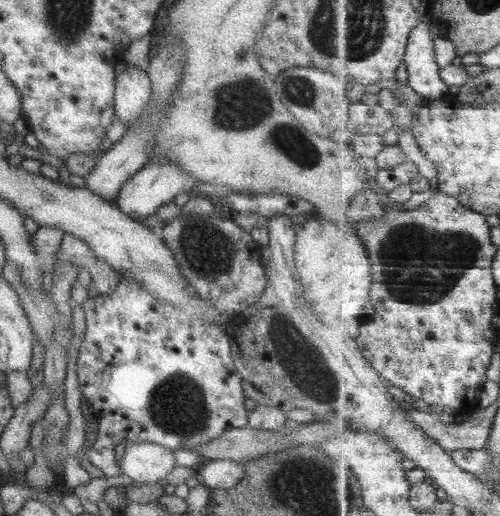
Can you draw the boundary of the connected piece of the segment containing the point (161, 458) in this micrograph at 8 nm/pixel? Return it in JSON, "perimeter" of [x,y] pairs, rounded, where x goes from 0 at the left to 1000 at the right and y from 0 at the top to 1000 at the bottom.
{"perimeter":[[[274,857],[252,862],[240,917],[280,938],[330,940],[330,924],[350,905],[350,886],[336,868],[300,857]]]}

